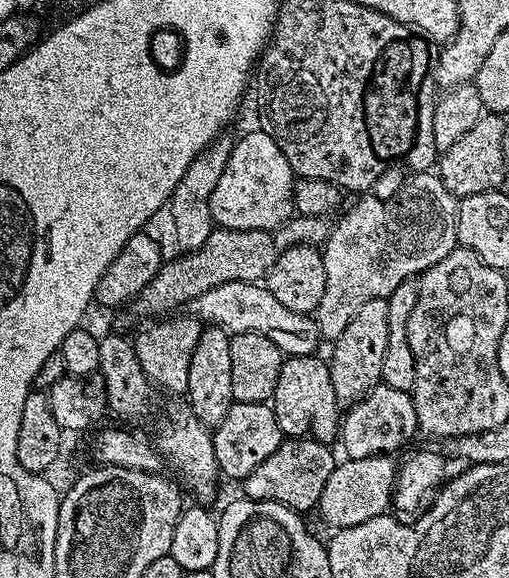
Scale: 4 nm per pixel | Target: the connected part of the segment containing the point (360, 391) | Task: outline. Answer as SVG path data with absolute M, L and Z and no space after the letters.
M372 298L355 312L351 324L332 343L333 358L328 359L331 382L335 384L335 396L342 407L348 408L365 397L381 382L383 356L387 356L389 335L389 303L383 298Z

